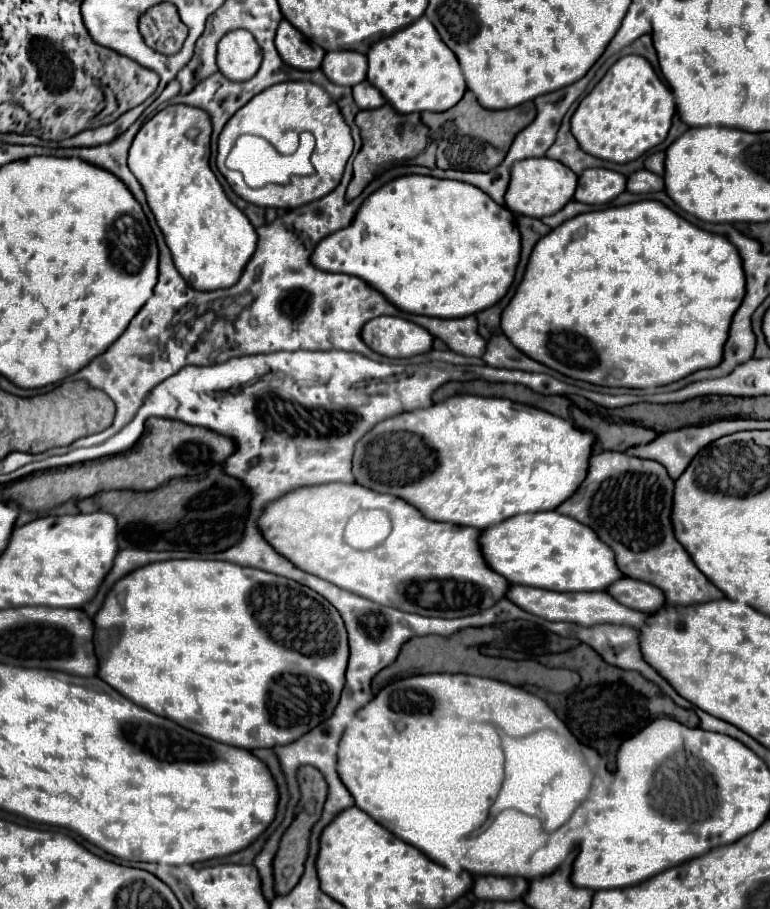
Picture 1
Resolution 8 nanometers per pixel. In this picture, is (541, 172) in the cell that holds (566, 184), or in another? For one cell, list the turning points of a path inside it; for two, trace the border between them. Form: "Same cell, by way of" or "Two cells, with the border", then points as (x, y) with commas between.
Same cell, by way of (555, 177)

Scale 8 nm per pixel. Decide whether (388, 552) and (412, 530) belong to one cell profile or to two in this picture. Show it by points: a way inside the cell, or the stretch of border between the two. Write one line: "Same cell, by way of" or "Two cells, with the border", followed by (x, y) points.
Same cell, by way of (391, 548)

